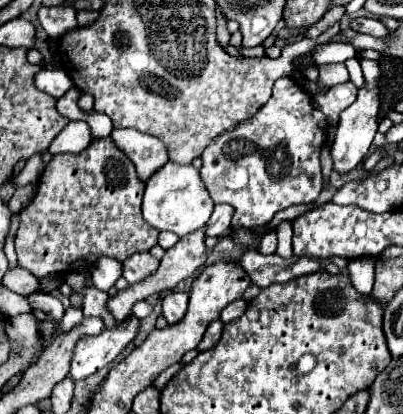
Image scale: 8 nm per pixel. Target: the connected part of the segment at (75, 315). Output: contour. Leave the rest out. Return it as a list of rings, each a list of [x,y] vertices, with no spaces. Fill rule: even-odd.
[[[69,307],[69,309],[65,311],[65,315],[63,315],[63,319],[59,321],[57,327],[59,327],[59,331],[71,331],[71,329],[75,329],[83,319],[84,316],[83,313],[81,313],[81,309]]]

